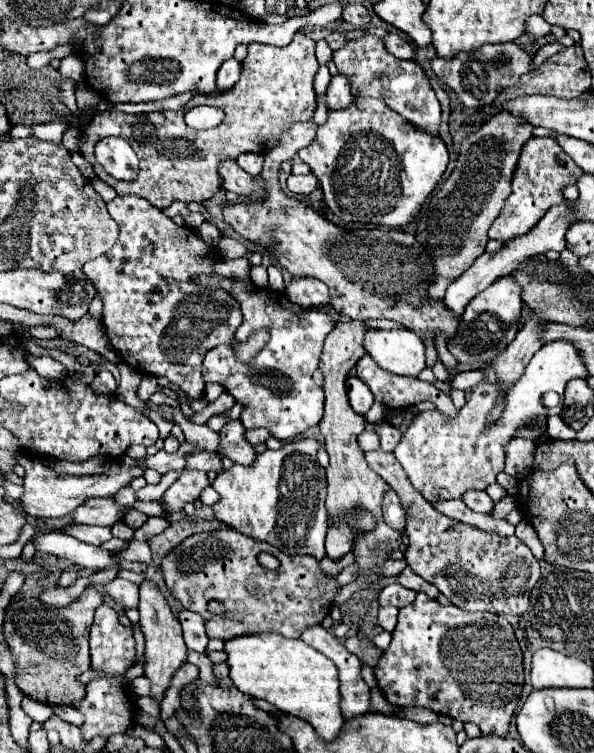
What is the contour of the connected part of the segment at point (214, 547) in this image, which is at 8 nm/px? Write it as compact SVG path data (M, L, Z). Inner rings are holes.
M219 530L219 532L203 532L195 534L187 540L183 540L175 550L171 550L163 558L163 578L171 594L191 612L197 612L205 618L205 628L209 638L221 638L221 640L233 640L239 636L251 636L251 634L263 634L263 632L277 632L285 638L299 638L303 628L309 628L313 624L321 624L321 620L329 614L331 602L339 590L335 584L335 578L327 578L319 570L319 562L311 556L289 556L281 550L277 550L271 544L253 540L249 536L243 536L235 530ZM269 552L273 554L281 564L277 570L267 570L259 564L257 554ZM209 600L217 600L225 612L213 614L209 610Z

